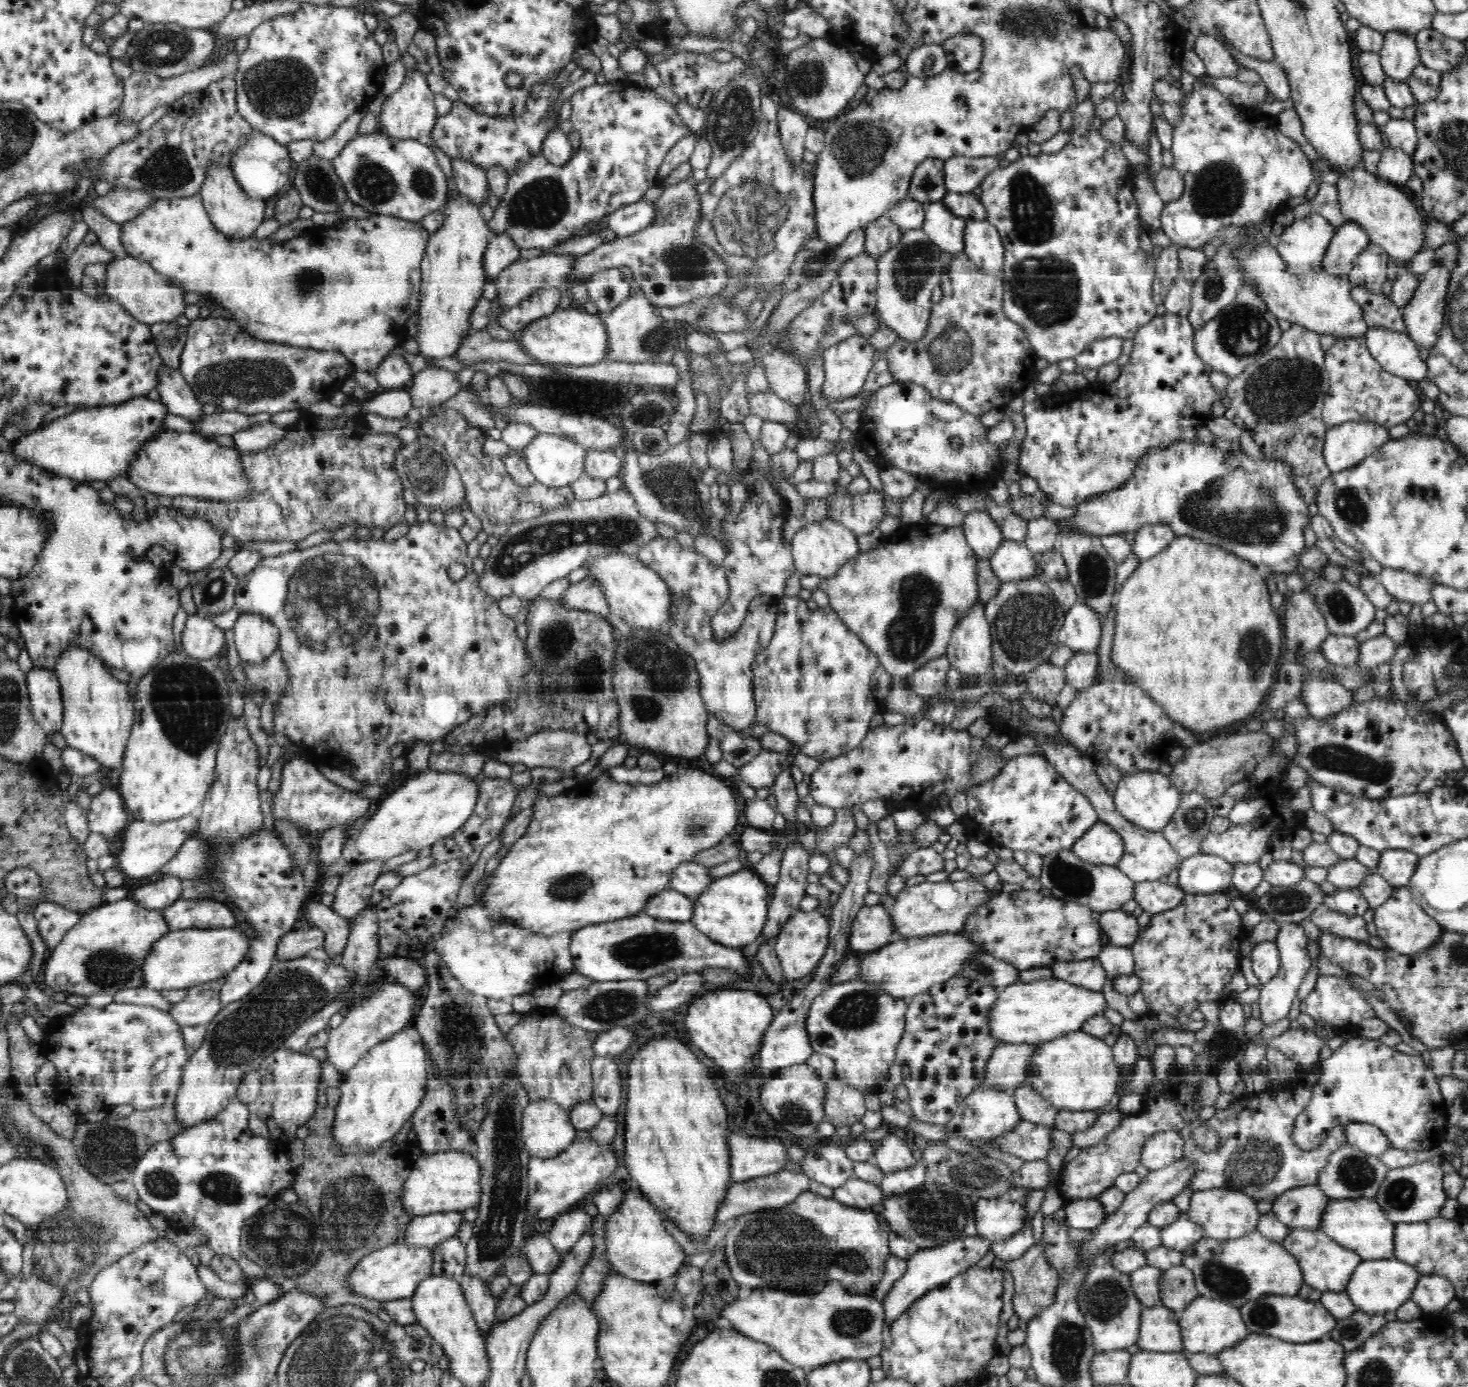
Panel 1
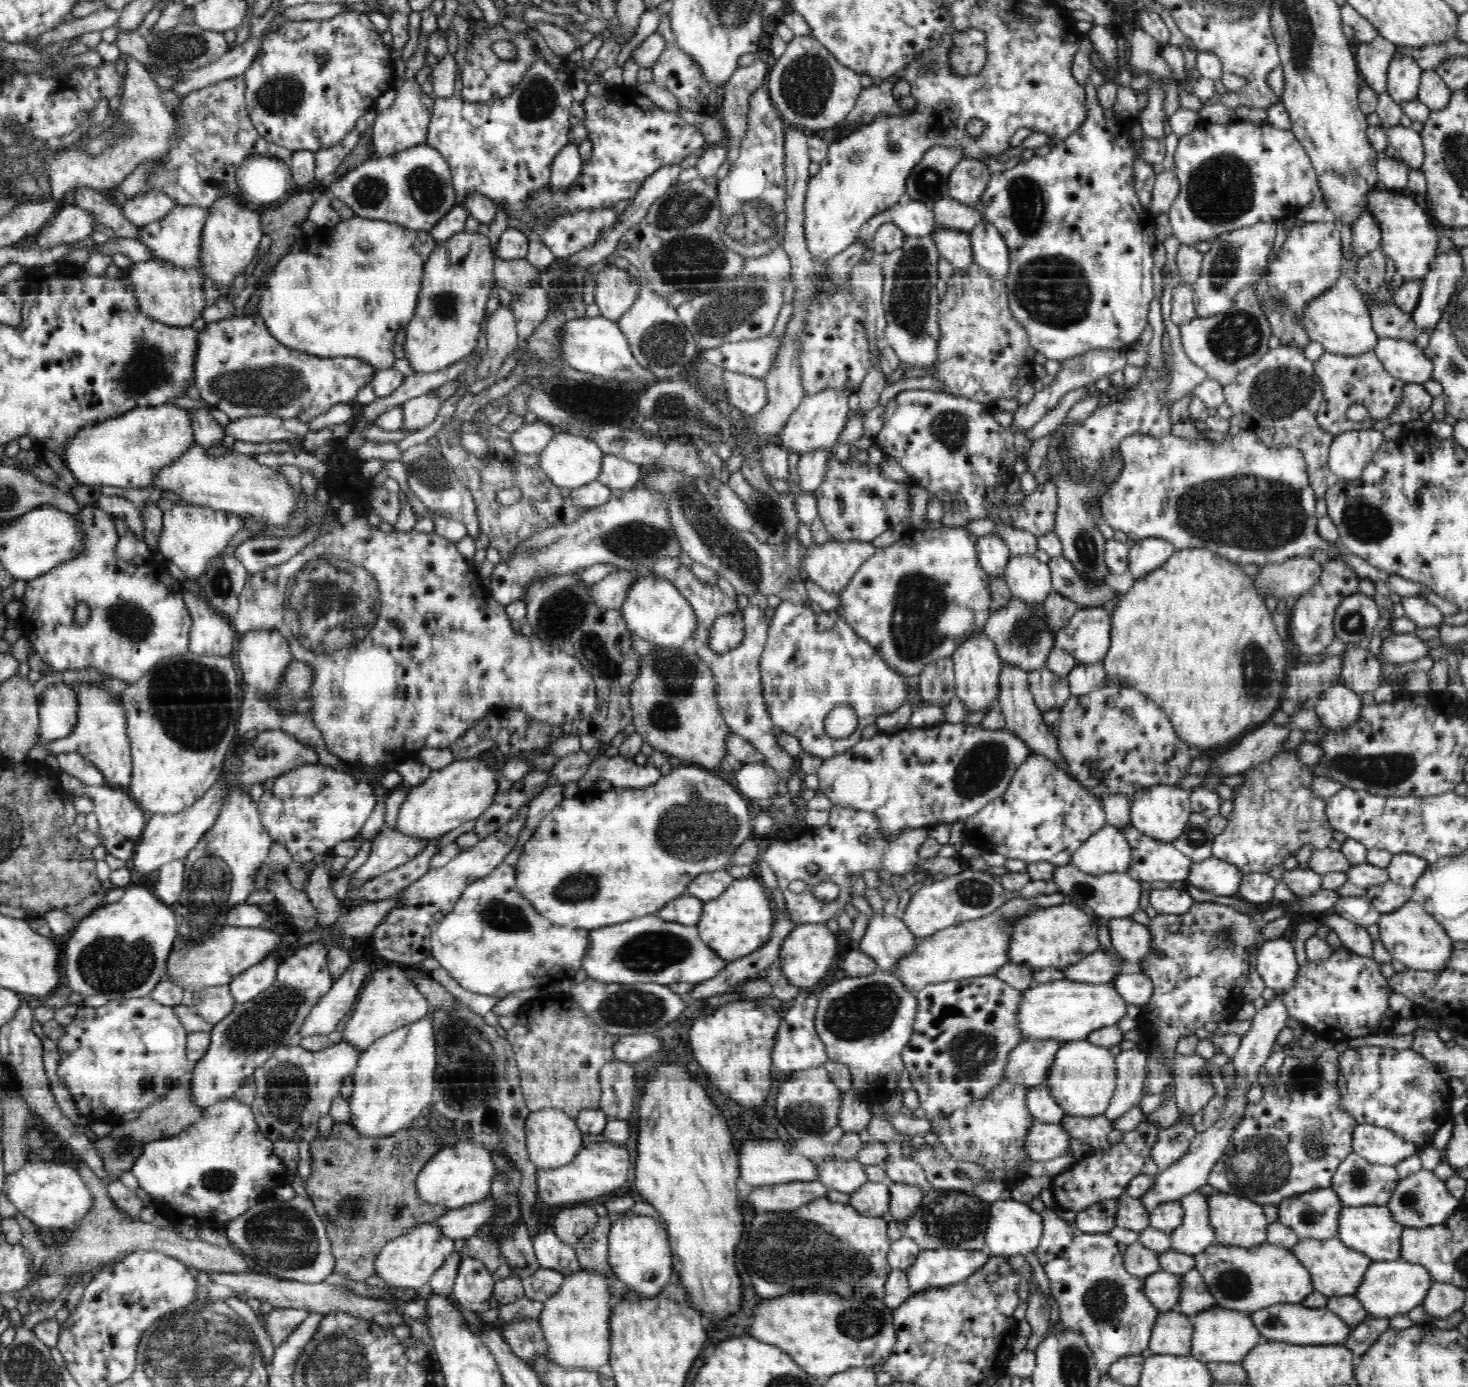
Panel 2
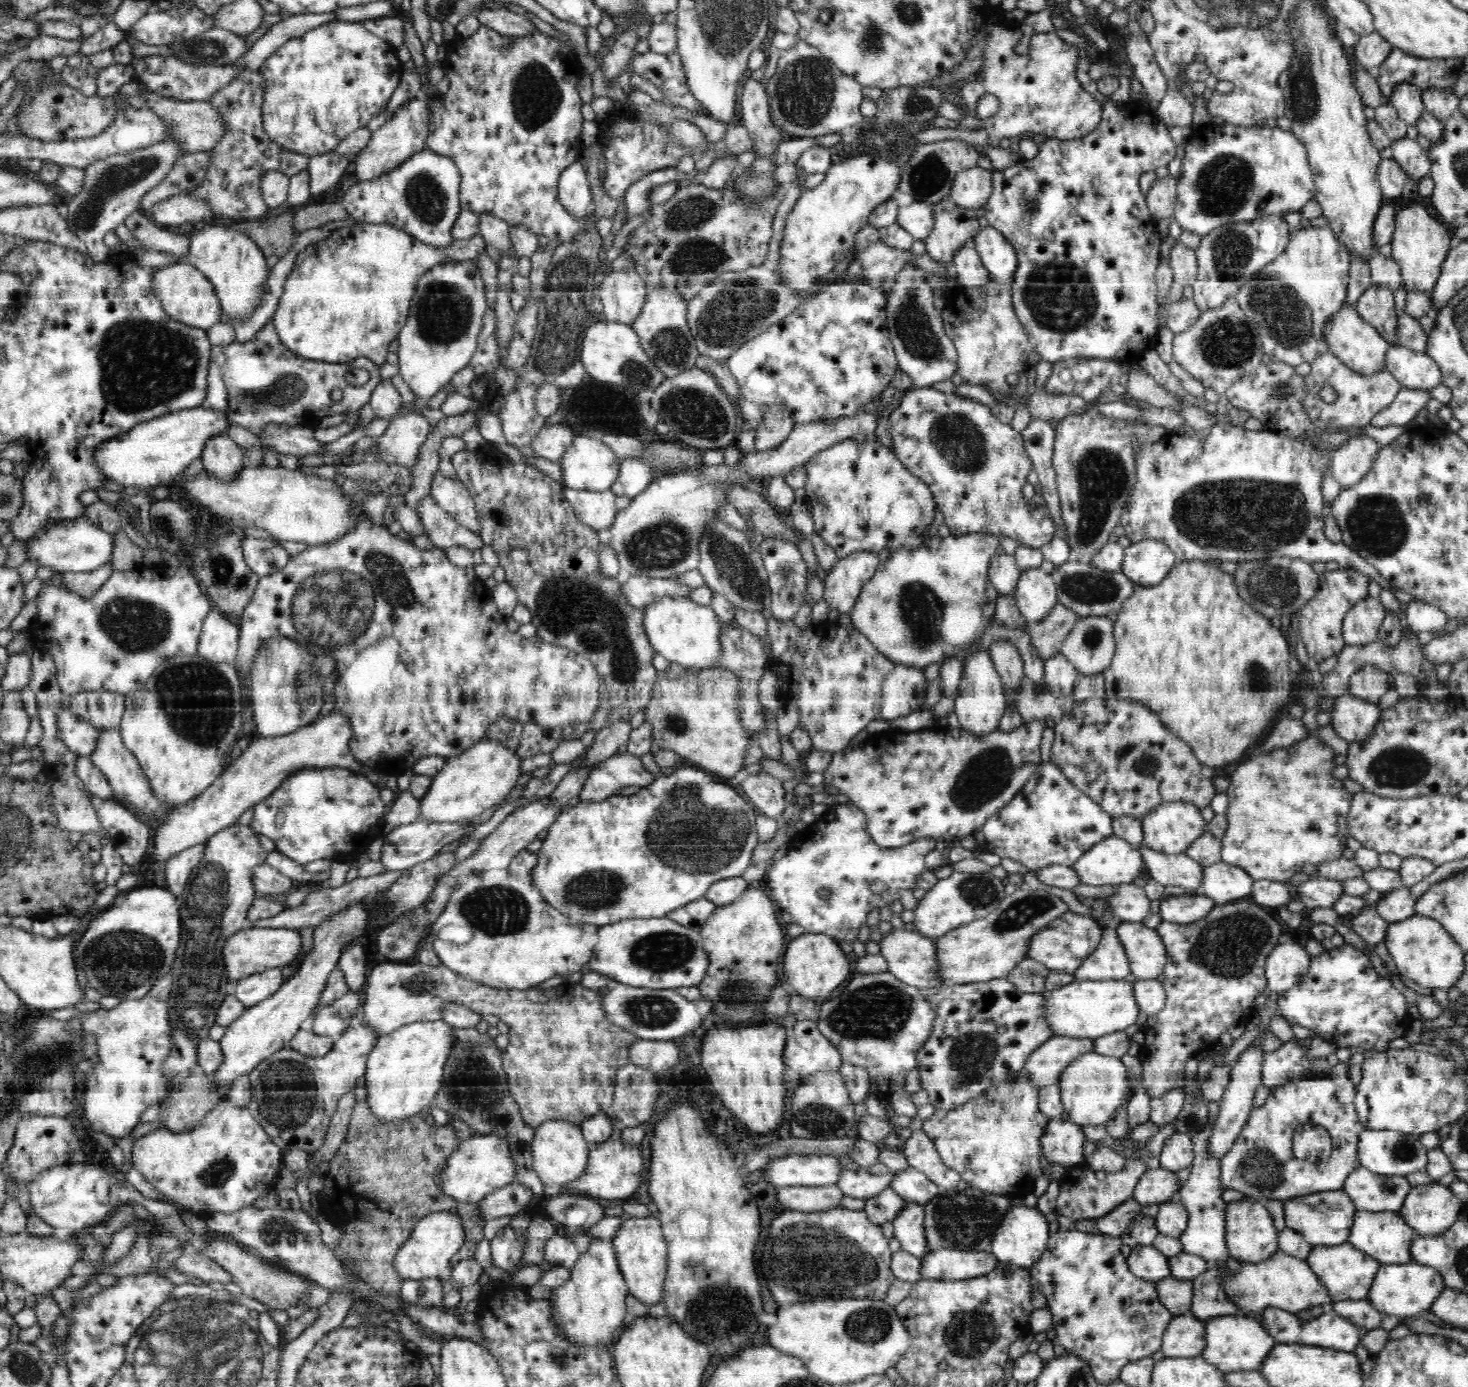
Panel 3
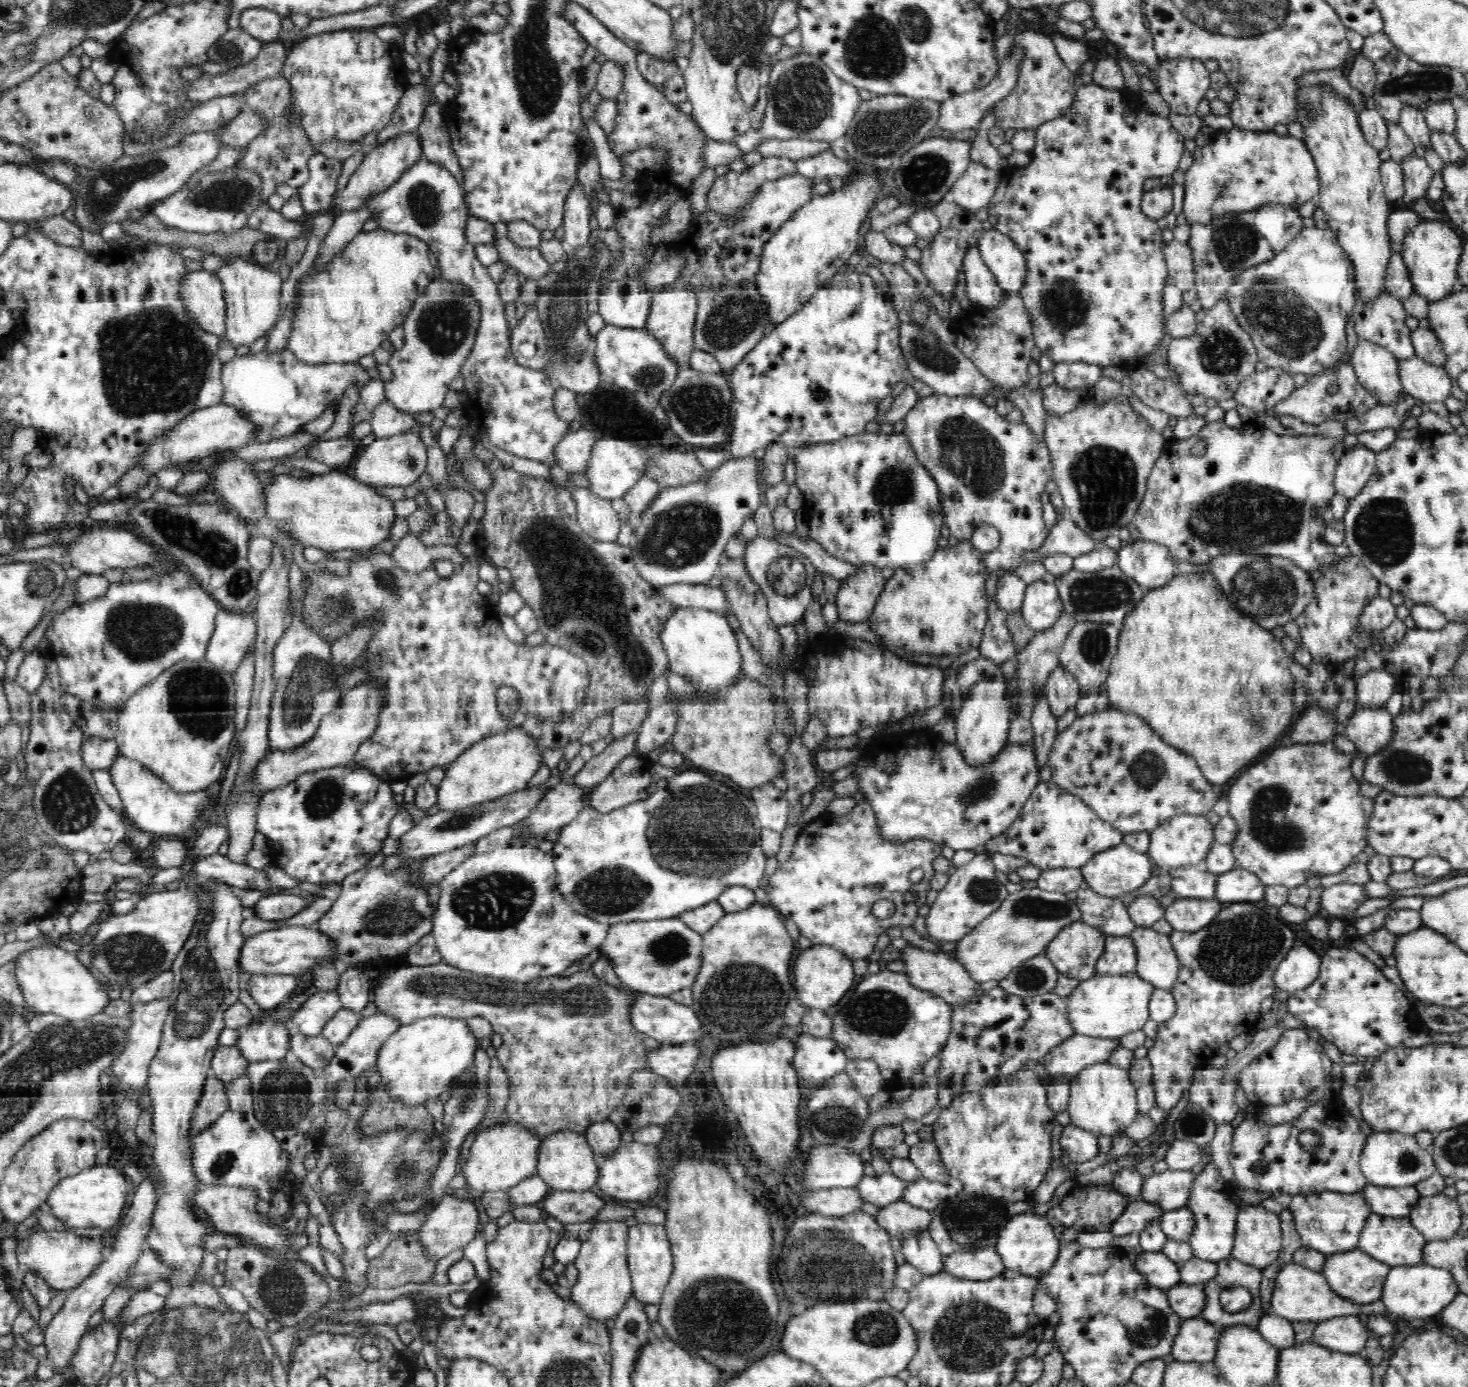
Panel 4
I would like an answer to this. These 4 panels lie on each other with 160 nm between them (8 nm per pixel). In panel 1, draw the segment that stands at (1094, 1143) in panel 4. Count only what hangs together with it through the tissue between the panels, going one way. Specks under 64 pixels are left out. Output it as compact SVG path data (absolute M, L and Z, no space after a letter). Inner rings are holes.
M1020 1121L1014 1130L996 1138L994 1146L1000 1152L1008 1152L1025 1161L1046 1159L1052 1146L1052 1127L1030 1121Z

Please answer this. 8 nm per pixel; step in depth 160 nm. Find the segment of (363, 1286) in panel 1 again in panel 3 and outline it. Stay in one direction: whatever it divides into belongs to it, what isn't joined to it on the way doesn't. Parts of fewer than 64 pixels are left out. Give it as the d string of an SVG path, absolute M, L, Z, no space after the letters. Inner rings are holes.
M436 1212L421 1219L412 1230L411 1238L407 1244L398 1252L395 1260L395 1268L399 1273L400 1280L422 1280L422 1278L441 1278L450 1282L460 1291L459 1311L463 1314L469 1301L478 1300L481 1294L481 1286L462 1286L452 1278L452 1258L460 1251L464 1244L464 1226L456 1212Z

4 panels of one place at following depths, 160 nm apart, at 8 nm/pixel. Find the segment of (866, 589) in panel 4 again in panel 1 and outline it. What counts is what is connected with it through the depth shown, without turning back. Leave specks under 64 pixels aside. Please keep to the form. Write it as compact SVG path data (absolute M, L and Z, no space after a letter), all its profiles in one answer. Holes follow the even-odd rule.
M832 517L823 521L807 522L793 537L790 542L793 563L799 574L817 574L822 579L836 576L844 563L859 554L858 535L847 530L838 522L833 522Z

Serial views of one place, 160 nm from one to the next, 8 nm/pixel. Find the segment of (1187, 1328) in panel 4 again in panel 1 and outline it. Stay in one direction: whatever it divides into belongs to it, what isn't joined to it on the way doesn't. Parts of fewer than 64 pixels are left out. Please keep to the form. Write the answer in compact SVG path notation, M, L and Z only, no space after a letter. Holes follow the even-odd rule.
M1162 1304L1143 1308L1138 1348L1150 1352L1184 1352L1181 1311Z

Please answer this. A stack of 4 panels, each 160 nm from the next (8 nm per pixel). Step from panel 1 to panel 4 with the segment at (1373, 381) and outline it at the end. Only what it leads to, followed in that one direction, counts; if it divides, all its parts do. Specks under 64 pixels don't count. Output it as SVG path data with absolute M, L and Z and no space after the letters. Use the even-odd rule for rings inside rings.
M1344 361L1332 373L1310 376L1304 386L1298 387L1288 398L1285 398L1282 402L1278 402L1273 410L1277 414L1296 416L1296 418L1301 418L1304 422L1315 425L1328 422L1328 420L1336 420L1336 422L1343 423L1349 417L1364 414L1364 412L1368 412L1368 410L1372 410L1372 408L1378 406L1379 404L1374 397L1376 396L1364 390L1364 387L1358 382L1351 364ZM1334 381L1336 381L1339 390L1337 393L1330 395L1328 393L1328 387Z

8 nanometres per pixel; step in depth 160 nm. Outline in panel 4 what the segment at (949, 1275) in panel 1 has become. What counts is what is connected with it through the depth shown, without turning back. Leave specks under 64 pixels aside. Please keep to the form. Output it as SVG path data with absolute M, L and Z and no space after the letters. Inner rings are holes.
M994 1247L952 1254L945 1258L943 1266L946 1273L970 1280L988 1280L1002 1274L1005 1269Z

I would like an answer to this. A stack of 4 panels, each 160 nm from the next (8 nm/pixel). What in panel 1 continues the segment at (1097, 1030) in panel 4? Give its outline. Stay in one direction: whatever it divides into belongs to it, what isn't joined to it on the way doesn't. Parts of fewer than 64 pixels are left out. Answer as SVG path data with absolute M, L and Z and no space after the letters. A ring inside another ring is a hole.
M1051 977L1034 982L1016 982L1002 987L998 1000L990 1007L988 1026L994 1040L1008 1044L1038 1044L1060 1038L1072 1031L1080 1031L1091 1016L1103 1014L1108 1007L1104 993L1072 985Z

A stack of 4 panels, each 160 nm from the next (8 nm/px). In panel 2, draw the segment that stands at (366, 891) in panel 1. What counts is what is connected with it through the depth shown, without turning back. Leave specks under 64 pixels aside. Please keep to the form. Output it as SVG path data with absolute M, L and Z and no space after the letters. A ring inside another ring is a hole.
M384 824L372 841L370 856L353 872L347 892L354 892L362 888L362 884L372 880L374 876L406 864L417 857L428 843L428 839L406 836Z

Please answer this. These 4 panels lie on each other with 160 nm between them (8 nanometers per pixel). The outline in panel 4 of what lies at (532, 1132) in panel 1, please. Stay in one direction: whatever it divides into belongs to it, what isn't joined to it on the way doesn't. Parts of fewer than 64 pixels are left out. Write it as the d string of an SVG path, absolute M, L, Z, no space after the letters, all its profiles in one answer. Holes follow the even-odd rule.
M560 1131L542 1138L539 1148L538 1175L553 1191L590 1191L599 1182L599 1158L594 1154L584 1134L574 1131Z

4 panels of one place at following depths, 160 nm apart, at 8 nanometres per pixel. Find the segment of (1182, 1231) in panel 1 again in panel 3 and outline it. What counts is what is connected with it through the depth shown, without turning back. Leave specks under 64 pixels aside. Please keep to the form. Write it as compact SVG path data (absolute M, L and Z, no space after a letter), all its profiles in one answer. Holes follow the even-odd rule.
M1210 1123L1200 1127L1193 1134L1195 1157L1190 1166L1191 1173L1186 1184L1180 1188L1180 1203L1188 1211L1188 1226L1179 1236L1184 1252L1201 1256L1207 1262L1220 1262L1229 1258L1226 1247L1226 1204L1222 1199L1225 1187L1220 1181L1220 1158L1212 1158L1207 1154L1209 1138L1211 1135Z

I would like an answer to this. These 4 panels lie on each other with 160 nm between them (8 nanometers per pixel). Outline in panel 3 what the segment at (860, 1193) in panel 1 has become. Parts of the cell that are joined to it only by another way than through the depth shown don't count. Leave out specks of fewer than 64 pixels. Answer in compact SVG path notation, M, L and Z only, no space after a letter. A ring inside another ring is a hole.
M890 1187L884 1188L882 1194L876 1194L874 1198L866 1200L863 1212L870 1222L881 1226L887 1222L893 1223L904 1206L906 1201Z

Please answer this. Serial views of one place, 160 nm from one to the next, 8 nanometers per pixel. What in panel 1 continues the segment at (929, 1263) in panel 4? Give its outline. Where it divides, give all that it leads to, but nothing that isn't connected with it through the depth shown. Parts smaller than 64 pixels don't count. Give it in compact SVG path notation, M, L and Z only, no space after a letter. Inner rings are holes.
M916 1162L913 1167L896 1173L885 1173L880 1188L884 1196L902 1196L912 1190L918 1190L926 1182L926 1171Z

